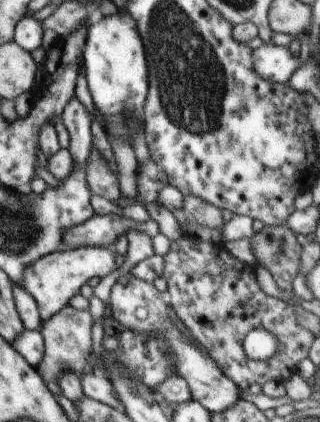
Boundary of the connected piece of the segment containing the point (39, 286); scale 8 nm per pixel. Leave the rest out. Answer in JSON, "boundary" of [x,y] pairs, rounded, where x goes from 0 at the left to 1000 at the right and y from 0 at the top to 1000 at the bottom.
{"boundary":[[[247,585],[244,590],[213,590],[213,595],[175,595],[125,611],[119,621],[100,623],[100,630],[75,642],[69,675],[113,713],[119,744],[134,765],[209,725],[225,706],[247,699],[256,675],[275,671],[281,661],[294,661],[294,656],[319,661],[359,637],[356,595],[316,585]]]}

